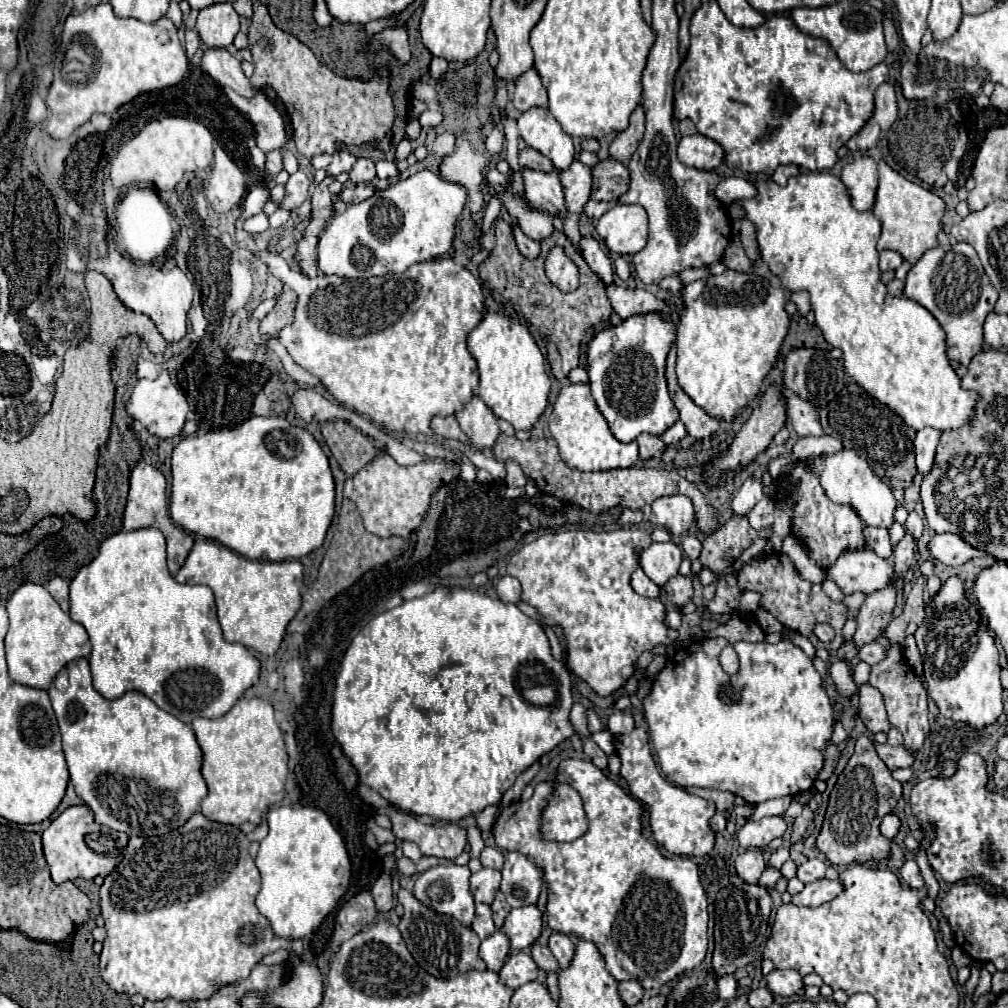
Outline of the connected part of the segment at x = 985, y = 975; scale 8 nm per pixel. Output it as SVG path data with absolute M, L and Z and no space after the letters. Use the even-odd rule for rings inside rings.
M983 968L981 970L981 978L979 978L979 984L977 984L977 988L975 988L975 992L973 992L973 1002L977 1002L981 996L985 996L987 992L991 990L991 974Z

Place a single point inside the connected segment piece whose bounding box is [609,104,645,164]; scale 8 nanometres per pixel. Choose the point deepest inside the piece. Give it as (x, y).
(626, 143)

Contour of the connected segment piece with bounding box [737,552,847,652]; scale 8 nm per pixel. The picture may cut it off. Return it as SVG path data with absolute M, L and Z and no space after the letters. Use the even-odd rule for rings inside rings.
M771 552L771 554L763 554L763 556L743 564L741 570L737 572L737 582L739 582L741 592L747 592L747 590L757 592L761 596L761 602L759 602L761 608L771 612L785 628L791 628L791 630L799 632L801 636L809 638L815 648L825 648L825 650L831 652L831 650L837 650L843 644L841 630L847 622L847 606L843 602L831 602L827 596L823 596L823 590L821 590L819 584L805 582L799 576L791 558L787 558L785 554ZM819 622L827 622L827 624L833 626L833 630L835 630L835 640L833 642L823 644L813 636L813 628Z

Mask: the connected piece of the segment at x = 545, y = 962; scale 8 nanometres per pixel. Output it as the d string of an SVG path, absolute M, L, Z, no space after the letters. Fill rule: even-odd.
M533 946L533 960L537 962L539 968L543 968L545 972L559 972L559 964L555 960L555 956L551 954L551 950L547 946Z

